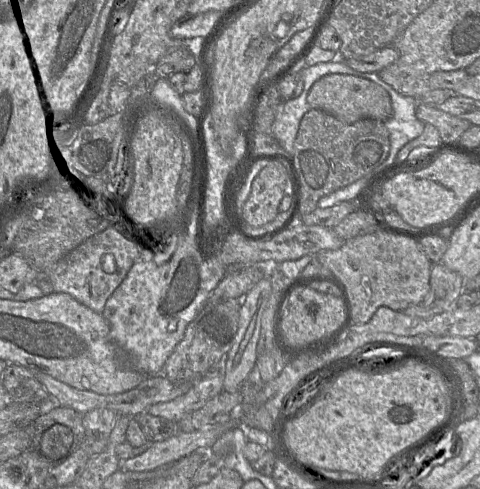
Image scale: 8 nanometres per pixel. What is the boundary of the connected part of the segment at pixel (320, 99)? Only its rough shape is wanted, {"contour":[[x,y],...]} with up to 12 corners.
{"contour":[[328,74],[307,102],[344,123],[386,121],[388,92],[348,74]]}

